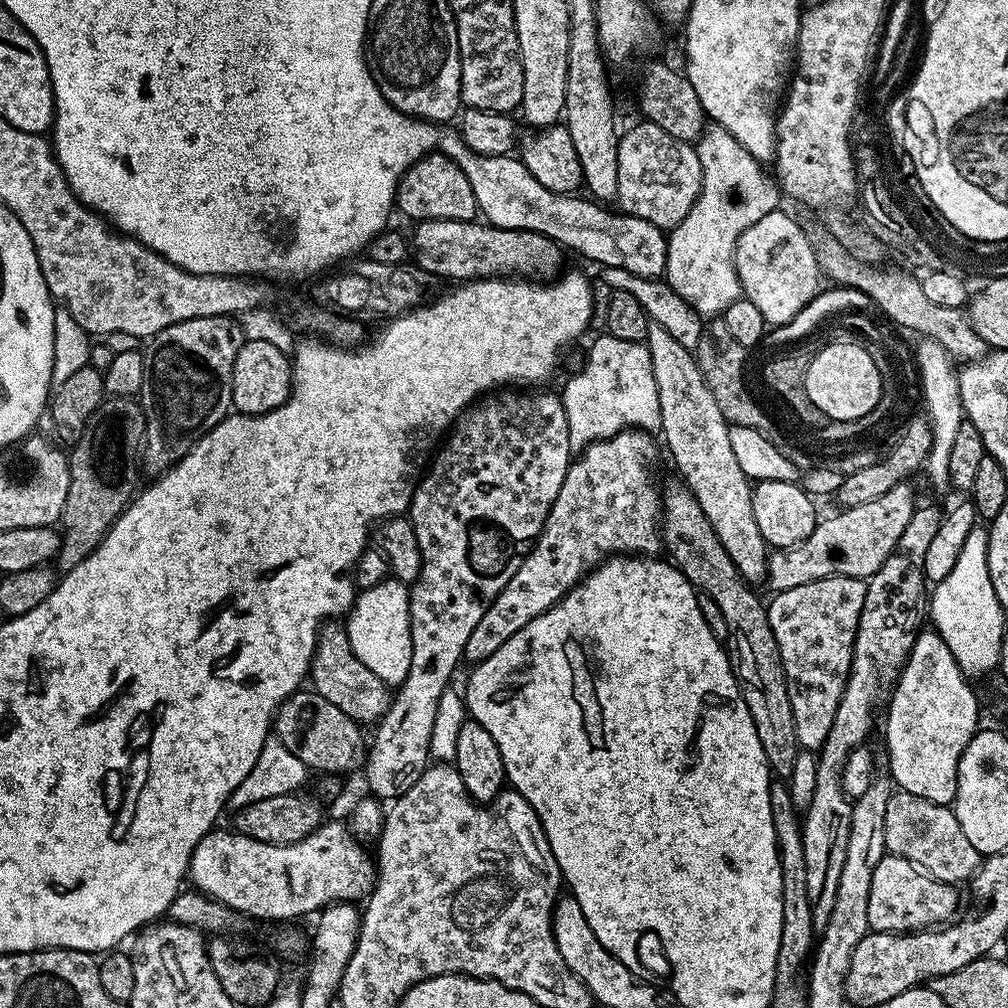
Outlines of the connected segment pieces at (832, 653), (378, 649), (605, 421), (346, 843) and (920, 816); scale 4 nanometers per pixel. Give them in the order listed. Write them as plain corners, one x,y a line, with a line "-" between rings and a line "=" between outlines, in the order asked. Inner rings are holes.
827,576
794,590
775,593
767,605
770,630
778,642
782,654
782,666
786,674
786,690
790,694
790,706
794,710
794,734
798,734
801,749
818,750
834,726
834,714
838,714
838,702
846,690
846,682
854,654
854,638
858,630
858,618
862,618
862,606
866,602
867,583
859,576
=
395,578
383,580
378,586
370,586
370,590
357,595
346,616
349,624
347,627
352,629
359,626
363,612
368,615
364,620
364,644
372,648
370,663
374,674
378,674
378,678
382,678
382,682
389,686
403,684
412,665
409,591
409,585
402,584
=
607,332
601,333
592,344
582,370
572,377
561,391
563,409
566,410
570,448
574,454
583,453
594,441
608,440
614,434
631,427
657,433
661,426
661,406
658,399
657,382
654,380
653,360
648,346
643,343
623,341
=
332,820
321,823
308,836
292,844
267,844
246,837
238,831
219,832
213,830
205,834
192,851
188,860
187,879
191,887
203,892
212,900
240,912
245,918
256,920
292,920
307,912
316,914
329,904
337,902
360,902
372,895
376,887
378,864
368,857
363,843
352,835
347,823
=
893,791
890,802
886,802
886,842
885,849
898,858
906,858
912,864
917,864
927,876
933,876
944,884
960,886
960,883
971,881
972,875
980,867
982,859
978,850
962,834
962,826
958,826
955,811
947,804
935,804
926,798
918,798
909,792

